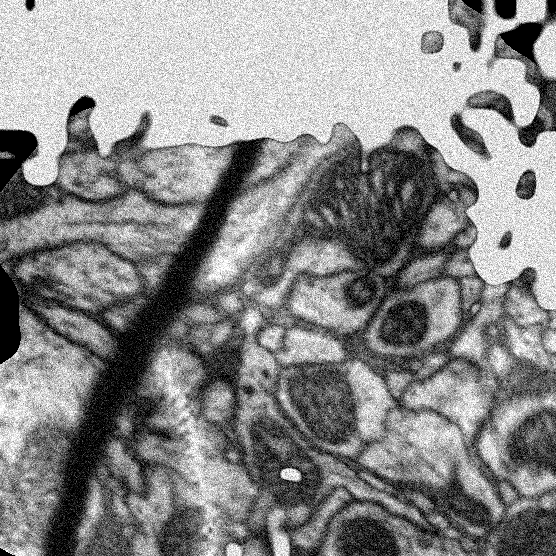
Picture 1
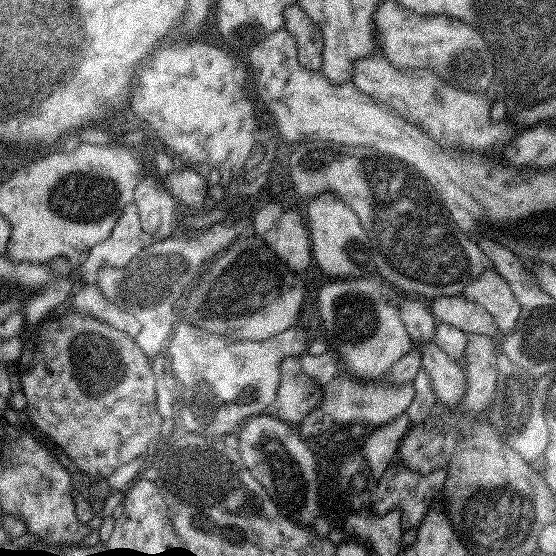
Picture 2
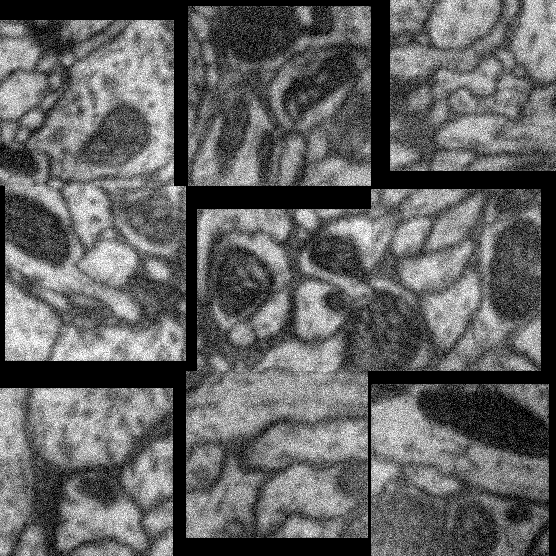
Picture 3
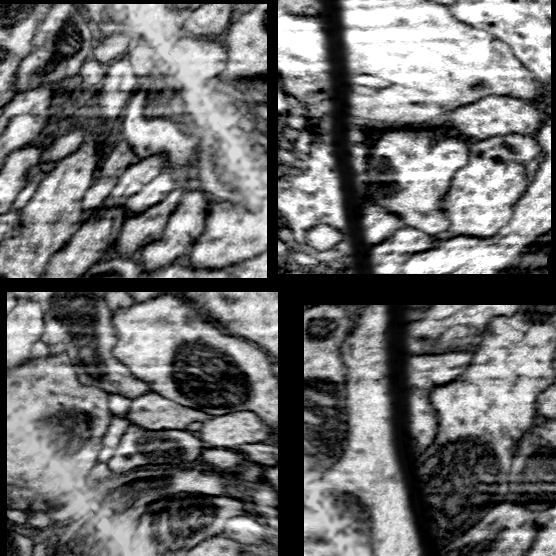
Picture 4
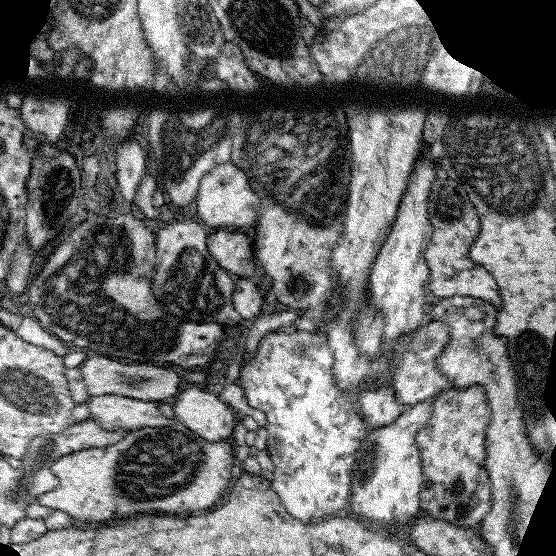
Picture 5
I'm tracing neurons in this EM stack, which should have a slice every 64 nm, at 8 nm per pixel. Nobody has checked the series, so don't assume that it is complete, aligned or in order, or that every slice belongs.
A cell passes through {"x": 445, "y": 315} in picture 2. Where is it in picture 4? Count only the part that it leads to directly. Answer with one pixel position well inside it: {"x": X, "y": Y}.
{"x": 187, "y": 223}

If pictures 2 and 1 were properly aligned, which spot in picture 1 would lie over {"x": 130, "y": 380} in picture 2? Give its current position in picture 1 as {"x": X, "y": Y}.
{"x": 396, "y": 531}

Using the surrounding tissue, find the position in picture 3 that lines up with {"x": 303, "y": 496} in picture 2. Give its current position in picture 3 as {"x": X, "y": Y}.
{"x": 357, "y": 68}

